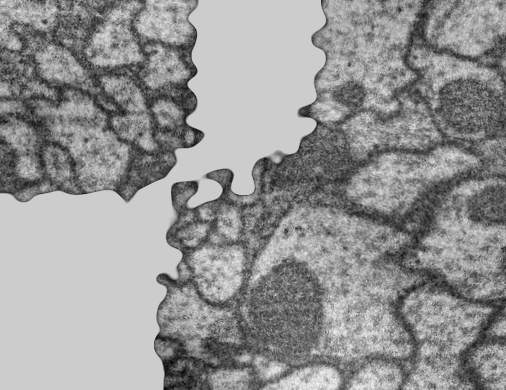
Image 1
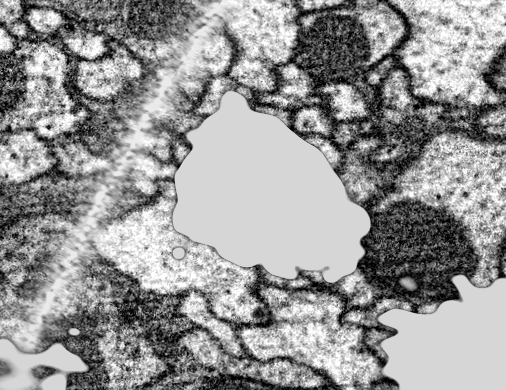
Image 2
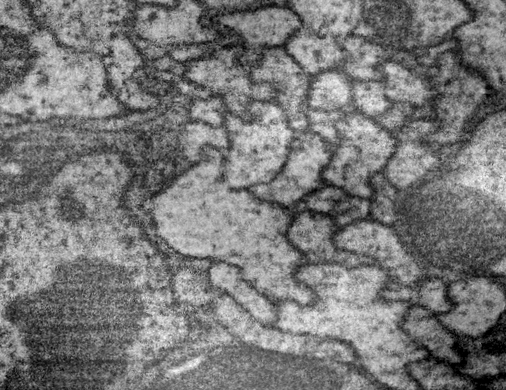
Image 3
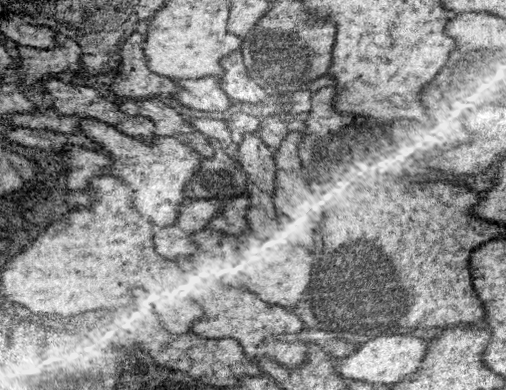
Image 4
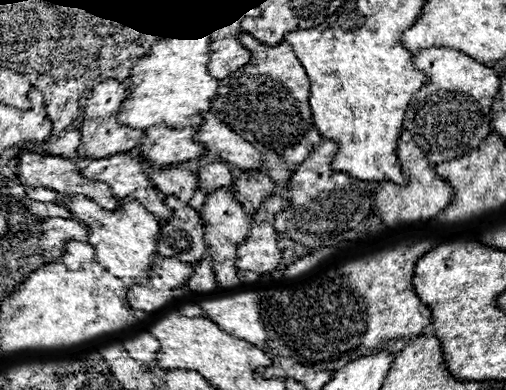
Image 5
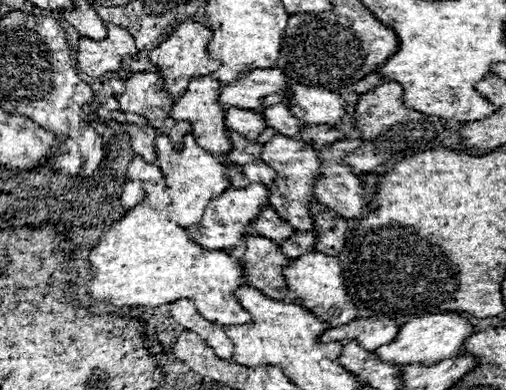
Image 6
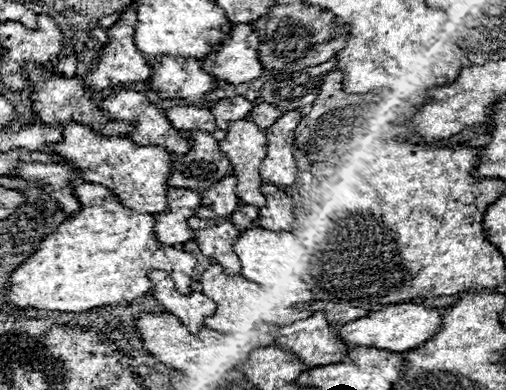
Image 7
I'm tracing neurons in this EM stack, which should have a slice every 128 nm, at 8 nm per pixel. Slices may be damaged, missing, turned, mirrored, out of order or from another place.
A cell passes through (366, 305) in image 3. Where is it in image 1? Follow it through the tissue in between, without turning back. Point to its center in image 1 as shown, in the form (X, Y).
(180, 315)

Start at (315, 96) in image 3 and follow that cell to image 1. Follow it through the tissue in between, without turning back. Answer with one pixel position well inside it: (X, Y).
(166, 114)

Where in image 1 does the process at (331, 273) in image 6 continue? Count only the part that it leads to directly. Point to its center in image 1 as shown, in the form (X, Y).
(220, 271)

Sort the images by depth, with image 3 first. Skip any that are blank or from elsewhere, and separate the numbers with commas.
3, 2, 6, 5, 4, 7, 1

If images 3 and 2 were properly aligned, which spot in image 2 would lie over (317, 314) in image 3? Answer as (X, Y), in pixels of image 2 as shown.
(299, 340)

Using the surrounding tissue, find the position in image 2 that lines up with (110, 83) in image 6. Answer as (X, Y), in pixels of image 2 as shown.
(96, 100)

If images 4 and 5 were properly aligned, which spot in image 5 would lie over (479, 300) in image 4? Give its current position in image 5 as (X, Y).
(417, 310)

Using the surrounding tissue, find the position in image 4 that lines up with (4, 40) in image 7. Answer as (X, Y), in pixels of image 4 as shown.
(3, 54)

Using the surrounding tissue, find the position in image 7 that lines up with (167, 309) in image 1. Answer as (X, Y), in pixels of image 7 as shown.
(220, 299)

